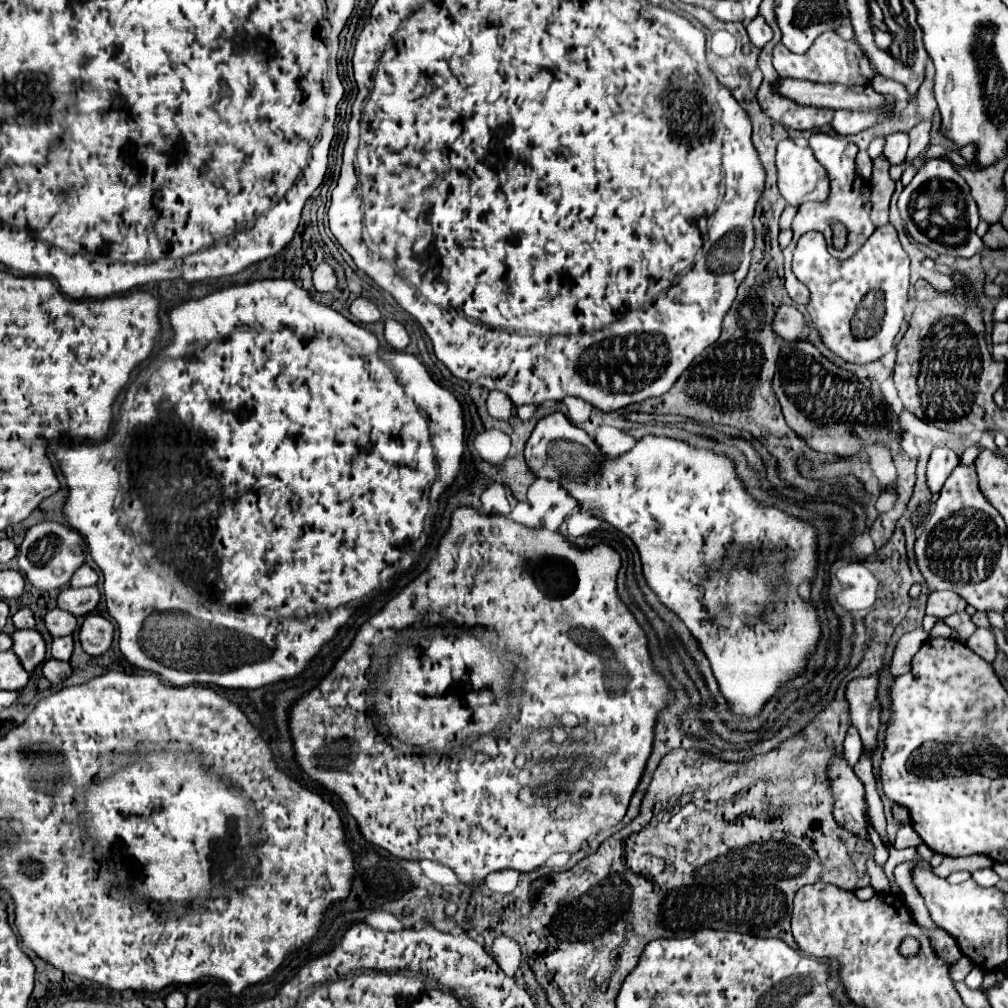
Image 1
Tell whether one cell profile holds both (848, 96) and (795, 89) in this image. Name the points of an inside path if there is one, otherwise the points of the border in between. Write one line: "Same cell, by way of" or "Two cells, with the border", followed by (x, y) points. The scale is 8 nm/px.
Same cell, by way of (839, 95)

